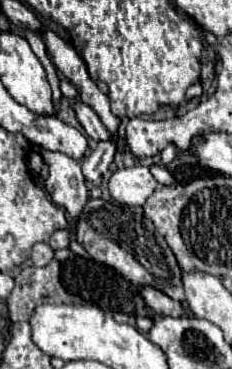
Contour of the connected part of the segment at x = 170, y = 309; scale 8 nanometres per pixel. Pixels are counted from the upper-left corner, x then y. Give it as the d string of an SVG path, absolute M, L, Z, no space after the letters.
M139 286L139 292L145 298L147 306L153 308L157 314L161 314L161 316L181 316L181 312L183 312L181 302L169 298L161 290L157 290L153 286Z

